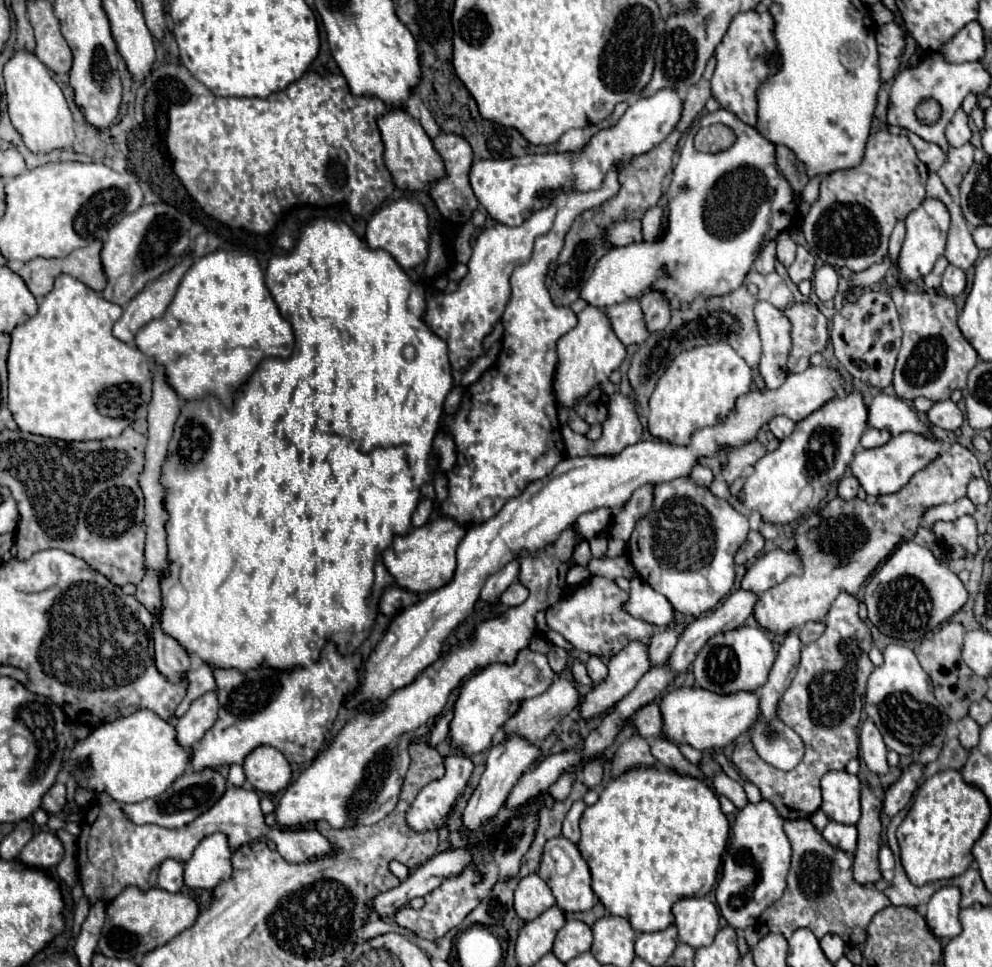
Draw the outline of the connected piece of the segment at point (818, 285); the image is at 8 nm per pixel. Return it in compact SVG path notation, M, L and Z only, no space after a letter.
M822 265L816 273L814 273L814 291L818 295L820 301L830 301L834 299L836 291L838 291L838 281L840 275L832 265Z

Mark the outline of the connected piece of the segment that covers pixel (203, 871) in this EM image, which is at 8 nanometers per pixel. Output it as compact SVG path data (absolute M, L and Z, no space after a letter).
M212 833L200 841L194 855L184 865L184 881L188 887L210 889L232 873L232 851L224 833Z

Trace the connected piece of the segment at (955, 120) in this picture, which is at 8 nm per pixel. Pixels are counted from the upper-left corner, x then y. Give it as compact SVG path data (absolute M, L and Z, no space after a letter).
M962 107L954 113L954 117L952 117L952 121L950 121L948 129L946 129L946 139L948 139L950 145L962 147L964 143L970 141L972 131L970 131L970 127L968 127L968 119L970 119L970 117L968 117L968 113L964 113Z

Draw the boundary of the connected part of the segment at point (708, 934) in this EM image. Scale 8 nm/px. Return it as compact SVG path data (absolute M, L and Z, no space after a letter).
M686 897L674 907L674 925L678 929L678 941L694 949L706 947L714 941L720 915L716 905L706 897Z

